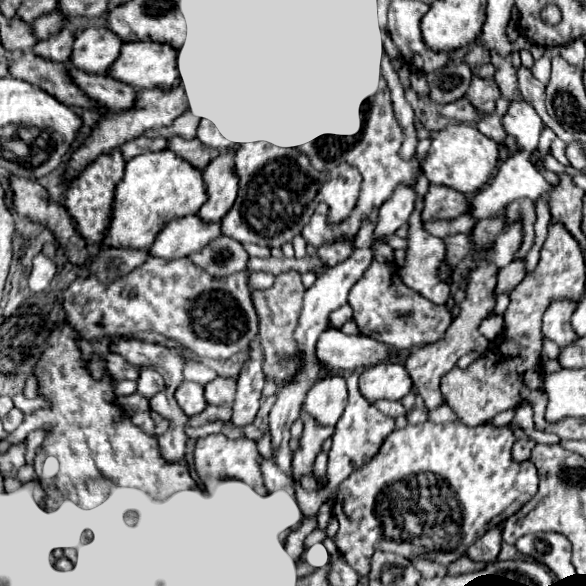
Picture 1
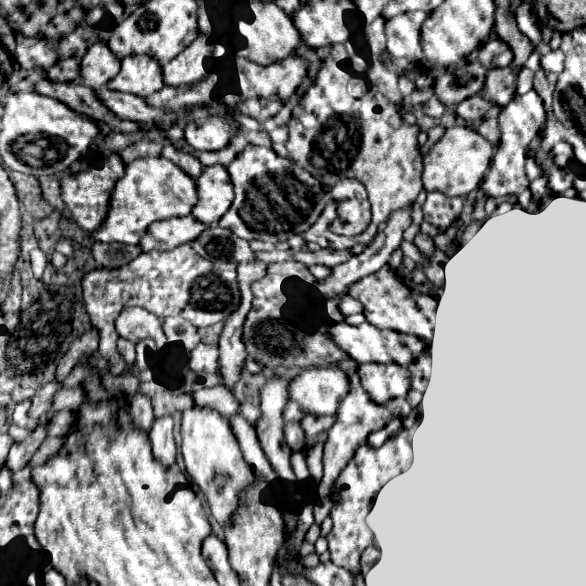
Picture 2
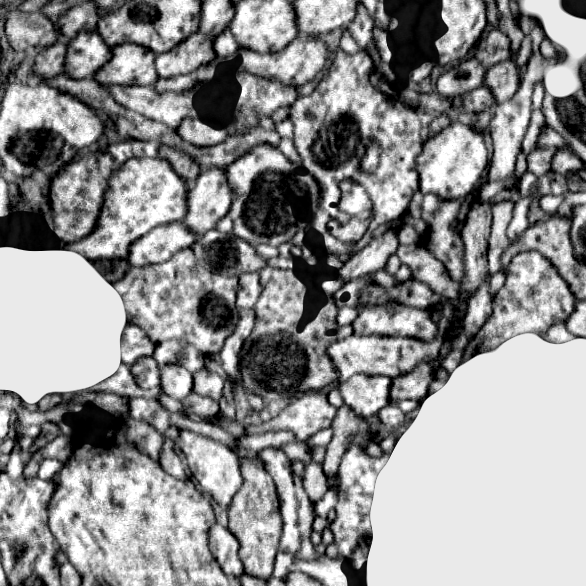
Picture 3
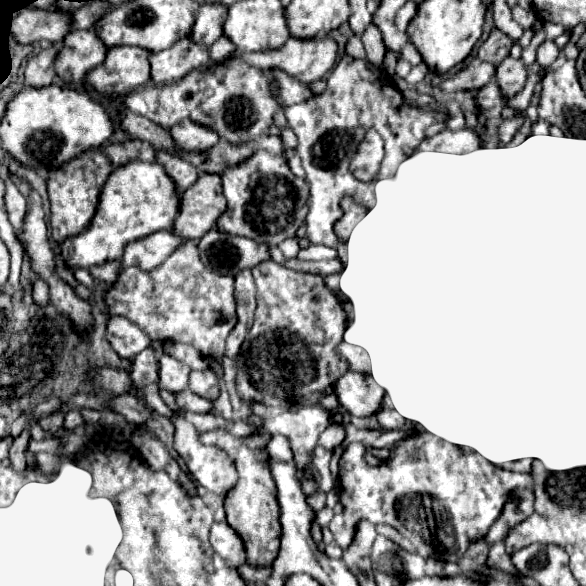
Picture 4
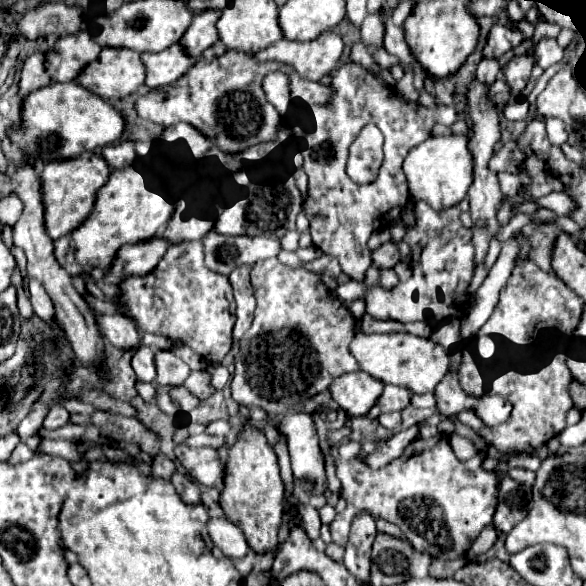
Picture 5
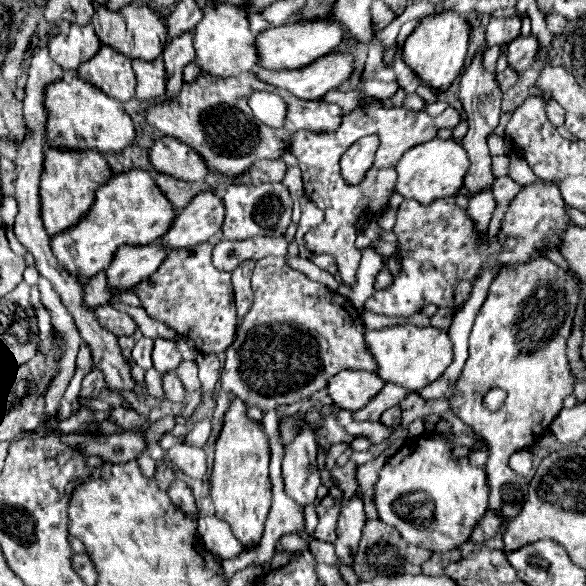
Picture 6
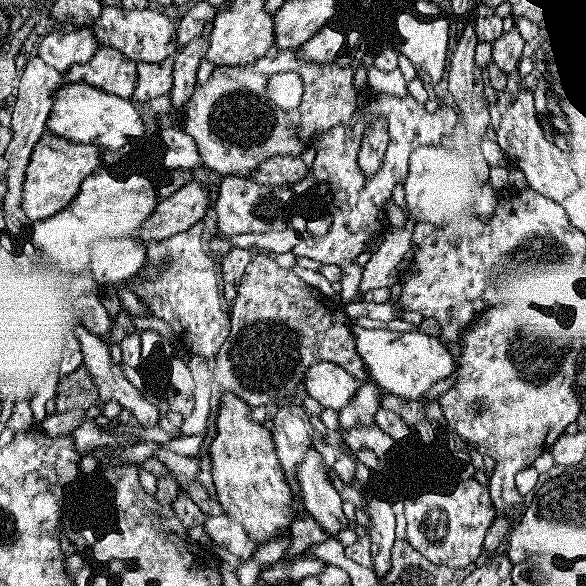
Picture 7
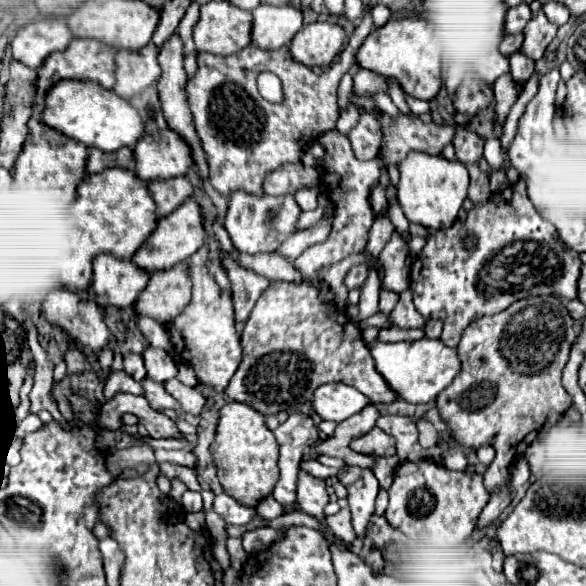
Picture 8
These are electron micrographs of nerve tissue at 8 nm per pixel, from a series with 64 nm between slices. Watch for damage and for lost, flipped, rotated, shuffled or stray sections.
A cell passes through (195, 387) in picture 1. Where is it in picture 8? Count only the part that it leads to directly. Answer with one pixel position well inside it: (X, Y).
(160, 368)

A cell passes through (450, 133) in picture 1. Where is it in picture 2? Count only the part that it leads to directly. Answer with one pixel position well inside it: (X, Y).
(456, 164)

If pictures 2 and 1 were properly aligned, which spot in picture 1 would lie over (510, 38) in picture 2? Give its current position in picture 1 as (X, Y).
(497, 48)

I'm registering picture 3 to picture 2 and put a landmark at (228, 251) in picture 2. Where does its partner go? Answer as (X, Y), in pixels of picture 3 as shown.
(230, 260)

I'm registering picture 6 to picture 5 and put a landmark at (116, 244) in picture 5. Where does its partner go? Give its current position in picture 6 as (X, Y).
(122, 243)

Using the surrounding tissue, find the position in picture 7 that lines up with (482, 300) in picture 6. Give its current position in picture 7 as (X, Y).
(484, 318)

